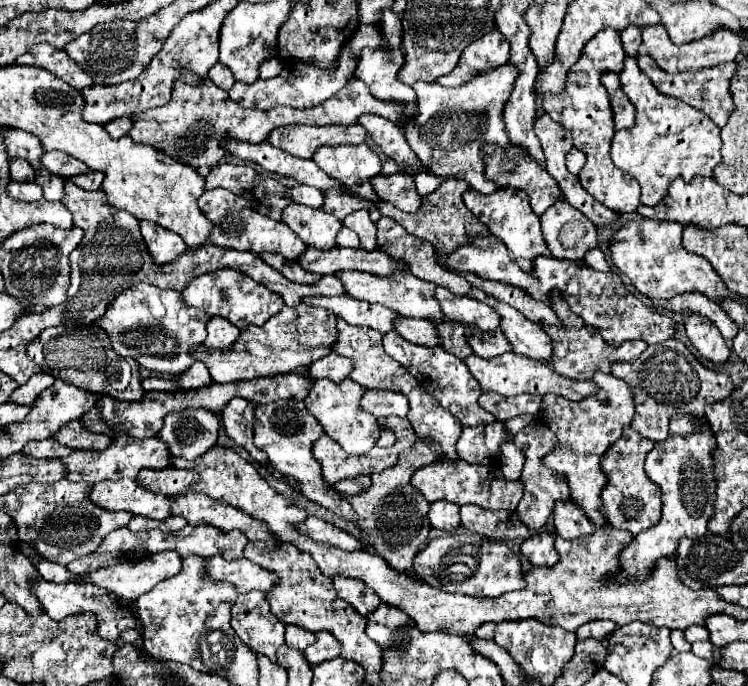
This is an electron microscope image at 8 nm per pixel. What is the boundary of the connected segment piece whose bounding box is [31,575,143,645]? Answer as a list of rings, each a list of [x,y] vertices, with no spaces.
[[[37,575],[31,579],[31,593],[39,599],[41,609],[55,621],[61,621],[73,613],[93,611],[97,615],[99,635],[111,643],[117,643],[117,645],[119,645],[121,631],[125,631],[129,627],[139,627],[139,629],[143,627],[137,613],[135,613],[135,601],[121,599],[119,595],[115,595],[107,589],[101,589],[97,585],[91,585],[91,583],[61,583],[61,585],[57,585],[57,583],[45,581],[41,575]]]

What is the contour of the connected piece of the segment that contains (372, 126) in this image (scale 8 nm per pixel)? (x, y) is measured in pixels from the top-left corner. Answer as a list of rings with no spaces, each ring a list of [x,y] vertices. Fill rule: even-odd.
[[[369,113],[359,117],[359,123],[369,131],[373,141],[383,149],[383,153],[389,159],[393,159],[401,165],[421,165],[421,161],[417,161],[415,153],[411,151],[411,147],[405,141],[403,129],[399,129],[395,123],[387,121],[385,117],[369,115]]]

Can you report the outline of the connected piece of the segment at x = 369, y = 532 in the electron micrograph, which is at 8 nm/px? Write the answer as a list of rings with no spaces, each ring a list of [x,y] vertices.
[[[417,439],[413,449],[399,453],[399,461],[391,469],[371,475],[369,489],[351,497],[343,495],[343,499],[347,499],[357,513],[355,525],[361,529],[361,539],[369,545],[369,549],[379,553],[379,557],[383,557],[393,569],[411,573],[411,577],[417,577],[413,569],[413,557],[421,547],[425,547],[431,533],[431,523],[427,519],[429,501],[417,489],[411,489],[411,477],[419,467],[439,459],[443,459],[443,451],[439,445],[435,445],[435,441]]]

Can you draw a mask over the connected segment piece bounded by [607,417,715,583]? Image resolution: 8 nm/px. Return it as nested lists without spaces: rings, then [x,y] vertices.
[[[671,417],[669,437],[665,441],[655,443],[653,451],[647,455],[645,461],[645,471],[649,479],[661,487],[661,521],[659,525],[653,525],[651,529],[645,529],[643,533],[633,537],[631,545],[619,553],[619,571],[607,577],[607,581],[647,581],[655,571],[655,561],[659,557],[675,555],[675,549],[679,547],[679,541],[683,537],[695,539],[707,533],[707,521],[713,517],[715,507],[715,437],[709,429],[711,427],[707,425],[707,419]]]

